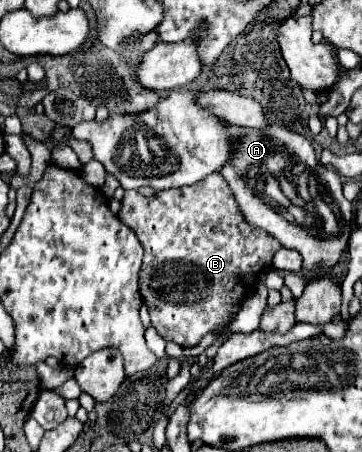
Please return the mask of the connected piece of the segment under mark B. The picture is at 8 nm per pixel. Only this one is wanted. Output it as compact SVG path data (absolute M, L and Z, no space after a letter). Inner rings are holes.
M210 174L194 186L162 190L156 198L144 198L140 192L130 190L124 194L118 218L138 236L144 246L140 294L150 310L152 326L162 338L174 340L180 346L196 346L208 332L216 330L216 326L228 324L234 316L234 304L244 300L246 290L256 286L262 268L270 268L274 254L282 248L276 238L242 220L220 174Z

